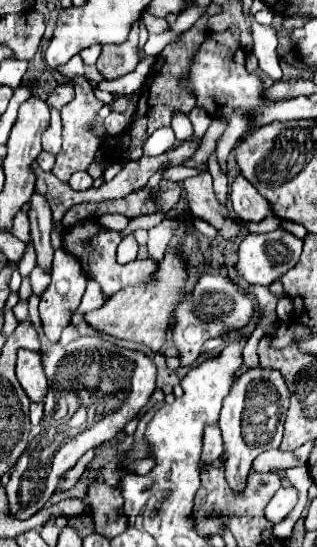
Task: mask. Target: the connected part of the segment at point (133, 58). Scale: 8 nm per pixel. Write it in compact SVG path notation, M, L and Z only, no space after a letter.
M132 25L128 39L122 45L104 45L98 57L98 71L104 79L118 79L134 71L138 65L138 25Z

